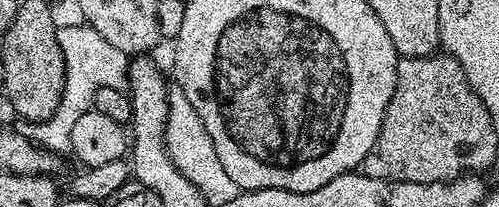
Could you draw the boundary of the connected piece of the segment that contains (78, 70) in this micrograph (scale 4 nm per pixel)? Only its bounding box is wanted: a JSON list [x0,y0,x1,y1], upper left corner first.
[21,24,129,152]

